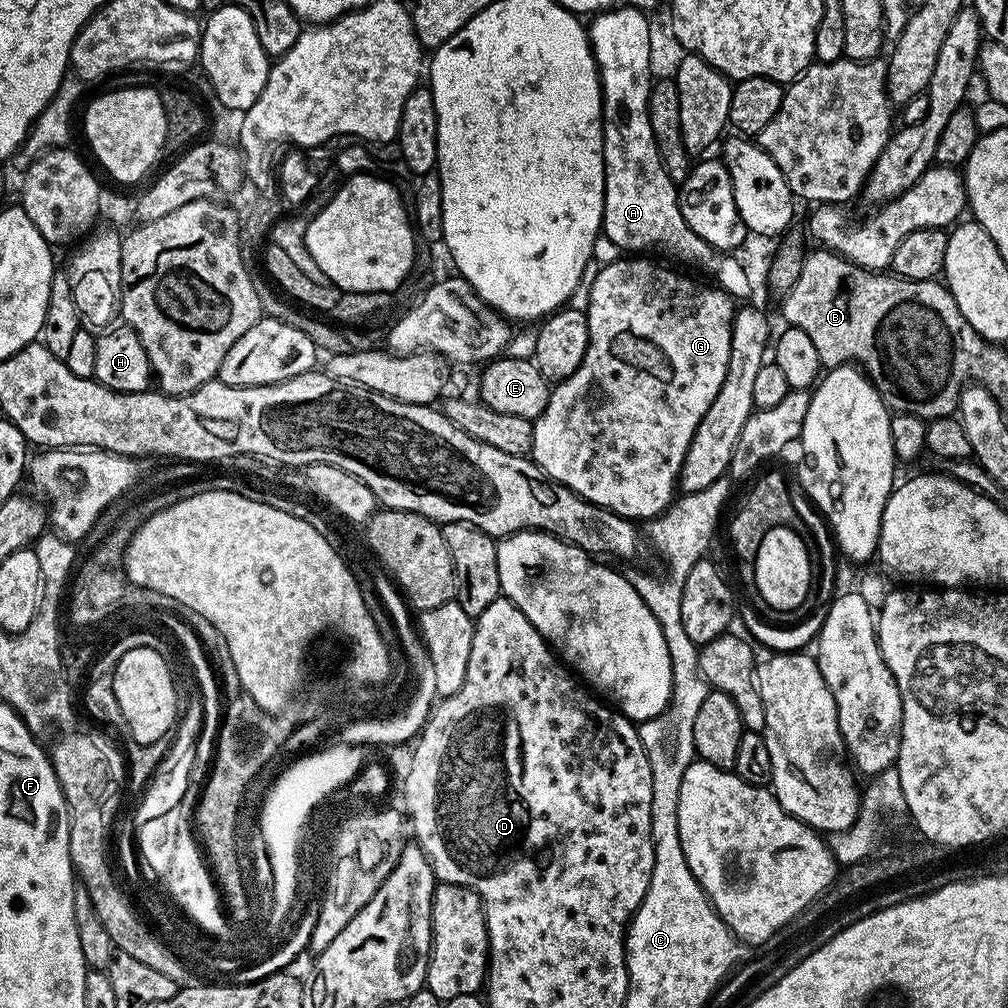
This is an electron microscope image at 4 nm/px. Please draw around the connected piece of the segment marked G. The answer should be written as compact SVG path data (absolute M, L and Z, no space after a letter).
M621 258L613 264L605 264L600 273L590 280L590 300L588 313L588 349L574 374L570 378L559 381L549 391L546 410L537 416L532 425L532 451L530 458L550 478L562 482L574 494L583 500L594 502L614 514L626 517L633 522L650 521L662 515L678 492L678 481L682 462L686 458L686 450L694 438L694 430L698 430L698 422L710 410L710 402L718 398L718 390L722 390L722 382L726 378L726 366L730 362L730 338L732 337L732 320L736 316L733 297L723 292L719 286L707 288L672 268L663 268L648 258Z

